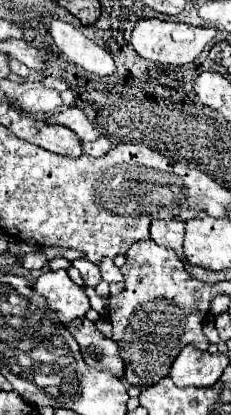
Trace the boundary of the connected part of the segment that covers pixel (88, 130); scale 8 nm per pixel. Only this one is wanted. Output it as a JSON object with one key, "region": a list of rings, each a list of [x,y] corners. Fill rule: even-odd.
{"region":[[[78,107],[64,109],[62,113],[48,117],[46,121],[48,121],[48,123],[58,123],[58,125],[66,125],[66,127],[70,127],[82,141],[94,141],[94,139],[100,137],[98,129],[86,119],[86,115],[84,115]]]}

